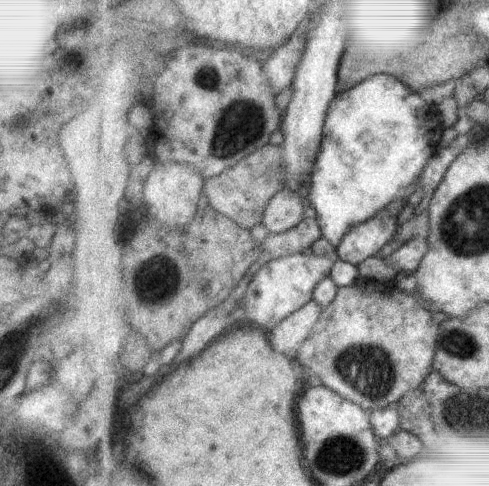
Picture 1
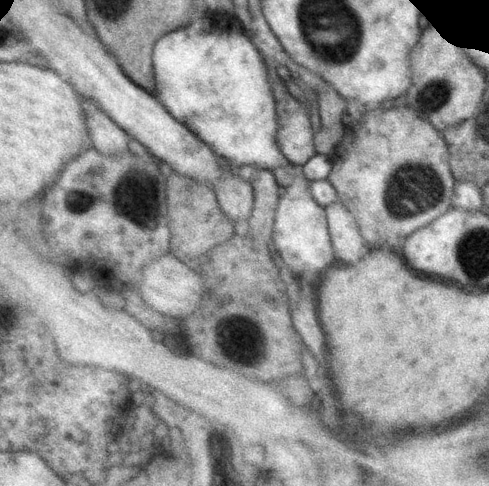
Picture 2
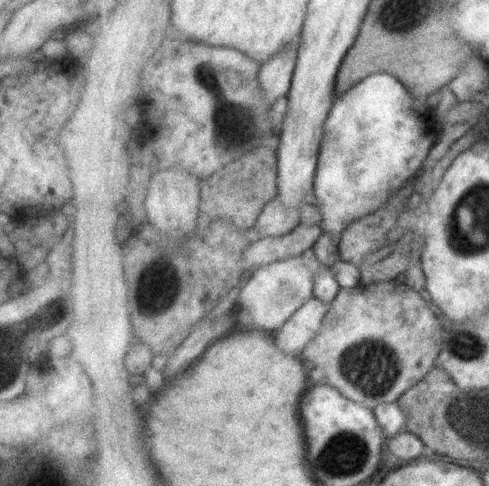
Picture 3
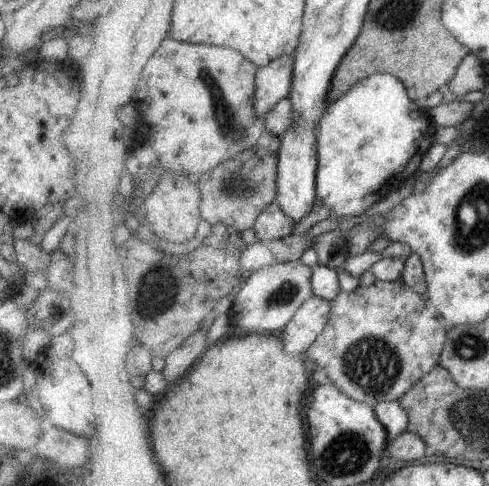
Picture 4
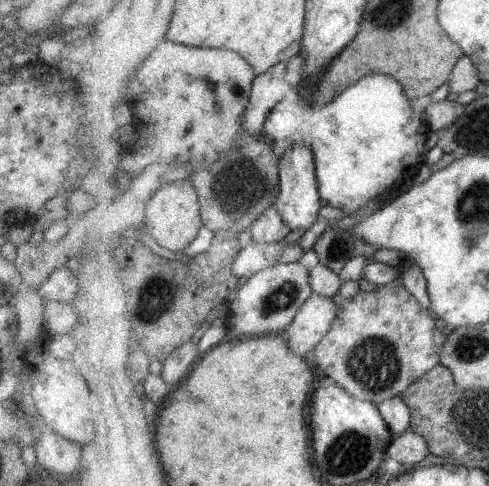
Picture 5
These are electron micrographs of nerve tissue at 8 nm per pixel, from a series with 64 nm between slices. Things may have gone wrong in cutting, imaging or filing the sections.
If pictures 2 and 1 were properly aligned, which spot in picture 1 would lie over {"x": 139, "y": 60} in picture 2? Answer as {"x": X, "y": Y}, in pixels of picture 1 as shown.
{"x": 360, "y": 66}

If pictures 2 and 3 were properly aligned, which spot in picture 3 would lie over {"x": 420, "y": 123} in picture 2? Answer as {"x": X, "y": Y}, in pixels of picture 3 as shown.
{"x": 431, "y": 345}

